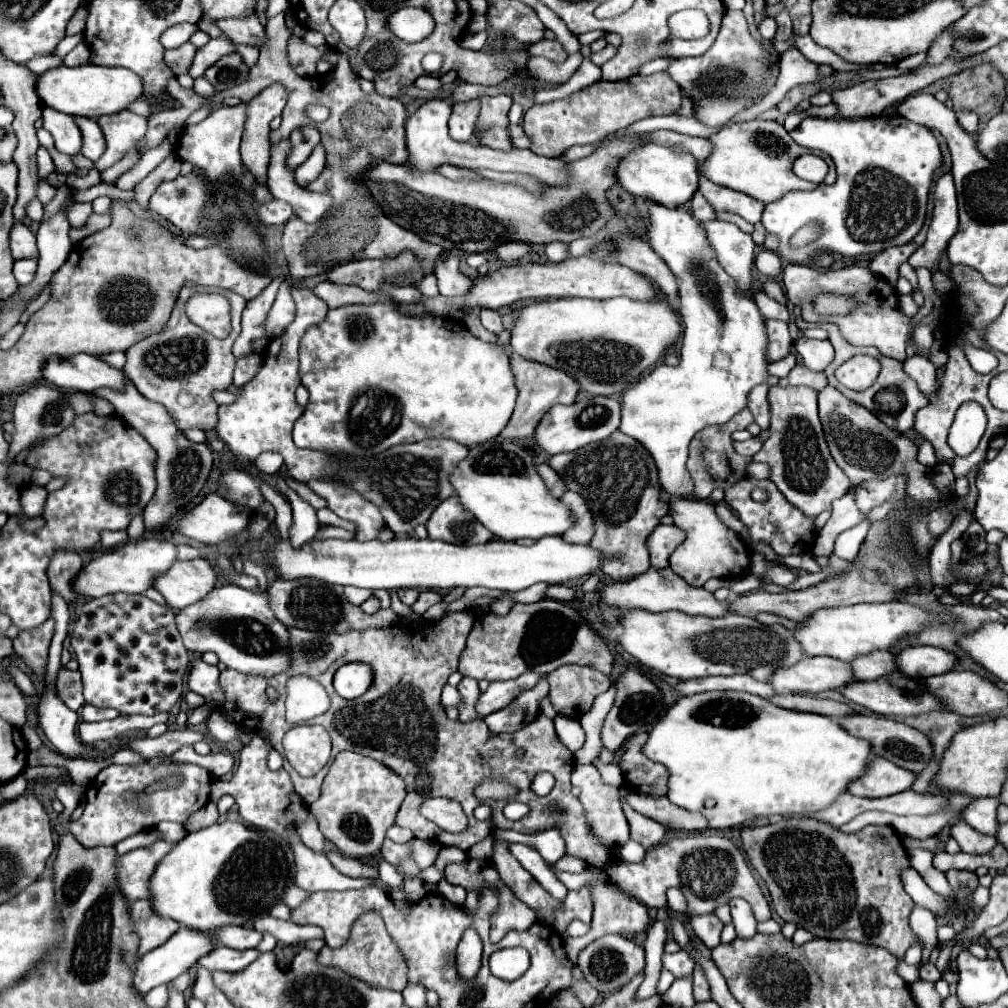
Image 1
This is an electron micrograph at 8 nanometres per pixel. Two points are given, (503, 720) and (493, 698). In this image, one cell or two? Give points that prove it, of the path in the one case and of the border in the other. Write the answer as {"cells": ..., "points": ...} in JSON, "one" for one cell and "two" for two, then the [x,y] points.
{"cells":"two","points":[[486,719],[490,713],[498,712],[500,709],[510,705],[520,693],[533,689],[541,677]]}

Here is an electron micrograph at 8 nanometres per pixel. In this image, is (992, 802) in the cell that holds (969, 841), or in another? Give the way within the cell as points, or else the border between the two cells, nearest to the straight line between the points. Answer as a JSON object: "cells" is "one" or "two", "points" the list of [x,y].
{"cells":"two","points":[[961,818],[966,823],[968,823],[970,827],[976,829],[976,831],[979,831],[980,833],[985,833],[986,835],[995,836]]}

